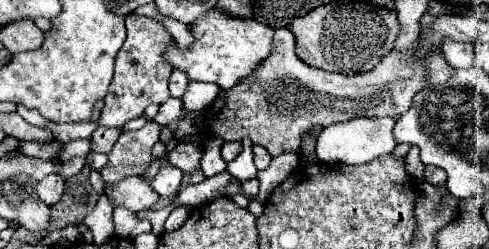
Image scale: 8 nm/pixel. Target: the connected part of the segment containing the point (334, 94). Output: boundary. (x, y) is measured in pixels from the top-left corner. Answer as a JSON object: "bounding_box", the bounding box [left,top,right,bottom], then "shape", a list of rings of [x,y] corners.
{"bounding_box":[204,29,434,157],"shape":[[[276,29],[274,53],[258,67],[254,77],[246,77],[234,89],[220,91],[218,105],[212,105],[204,113],[206,129],[224,141],[240,141],[248,137],[252,143],[262,145],[272,157],[300,149],[302,133],[312,127],[328,127],[344,123],[356,117],[400,117],[412,105],[414,95],[426,85],[428,57],[434,49],[428,49],[418,57],[418,47],[424,39],[418,39],[414,51],[392,51],[368,73],[340,75],[328,73],[304,65],[294,53],[294,35],[290,29]]]}

